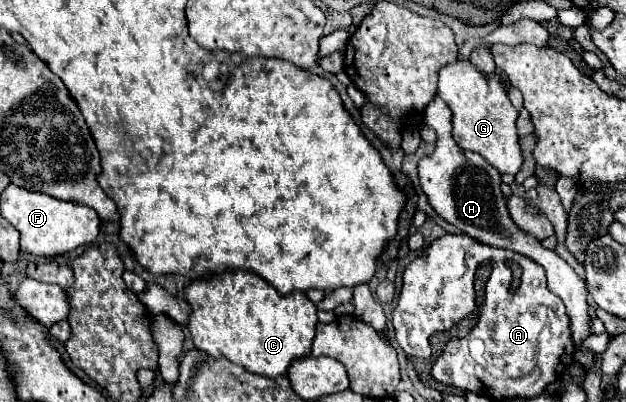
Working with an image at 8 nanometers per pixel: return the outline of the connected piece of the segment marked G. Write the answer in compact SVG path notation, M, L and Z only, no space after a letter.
M457 59L439 71L437 95L453 111L453 137L459 147L483 155L499 173L515 175L521 169L523 157L515 129L517 109L511 105L505 81L493 73L481 73L469 59Z

